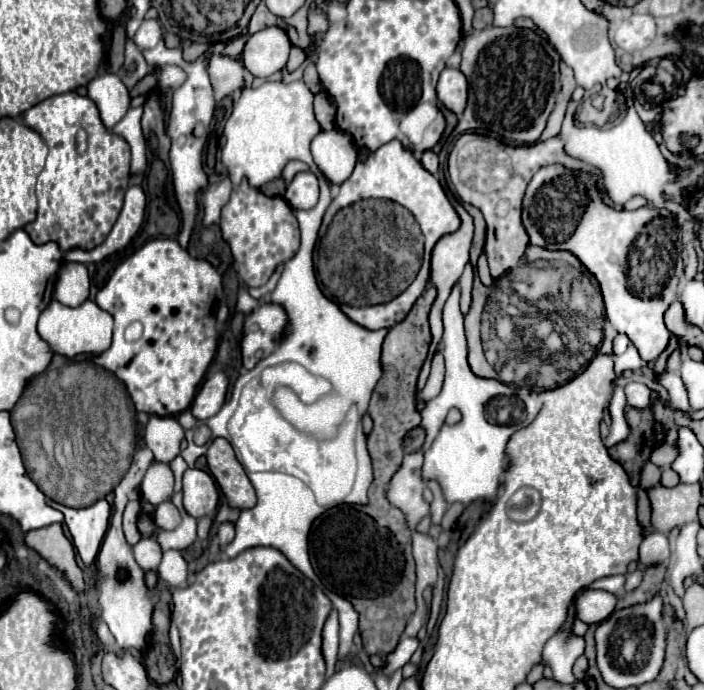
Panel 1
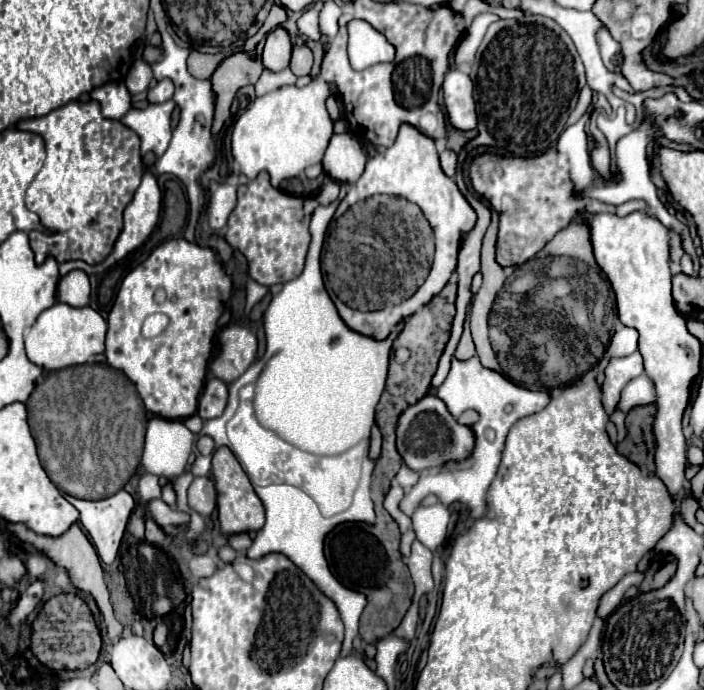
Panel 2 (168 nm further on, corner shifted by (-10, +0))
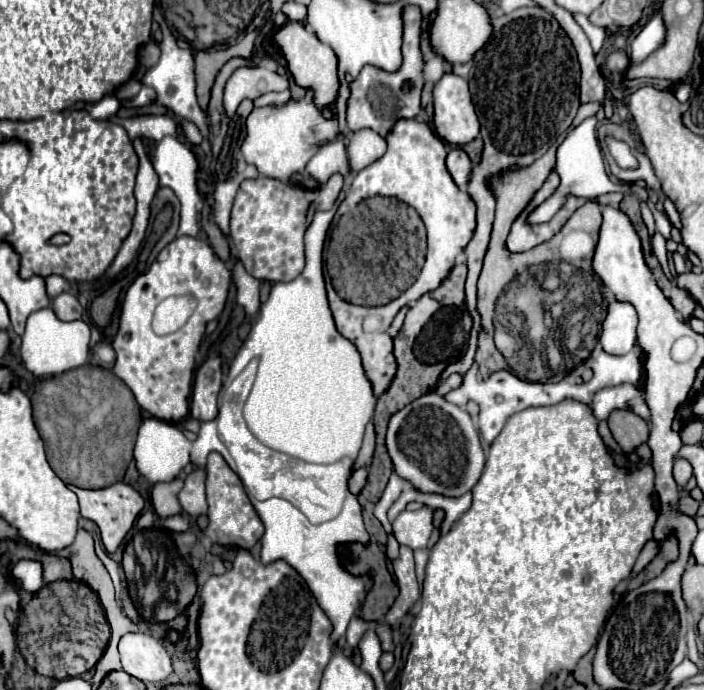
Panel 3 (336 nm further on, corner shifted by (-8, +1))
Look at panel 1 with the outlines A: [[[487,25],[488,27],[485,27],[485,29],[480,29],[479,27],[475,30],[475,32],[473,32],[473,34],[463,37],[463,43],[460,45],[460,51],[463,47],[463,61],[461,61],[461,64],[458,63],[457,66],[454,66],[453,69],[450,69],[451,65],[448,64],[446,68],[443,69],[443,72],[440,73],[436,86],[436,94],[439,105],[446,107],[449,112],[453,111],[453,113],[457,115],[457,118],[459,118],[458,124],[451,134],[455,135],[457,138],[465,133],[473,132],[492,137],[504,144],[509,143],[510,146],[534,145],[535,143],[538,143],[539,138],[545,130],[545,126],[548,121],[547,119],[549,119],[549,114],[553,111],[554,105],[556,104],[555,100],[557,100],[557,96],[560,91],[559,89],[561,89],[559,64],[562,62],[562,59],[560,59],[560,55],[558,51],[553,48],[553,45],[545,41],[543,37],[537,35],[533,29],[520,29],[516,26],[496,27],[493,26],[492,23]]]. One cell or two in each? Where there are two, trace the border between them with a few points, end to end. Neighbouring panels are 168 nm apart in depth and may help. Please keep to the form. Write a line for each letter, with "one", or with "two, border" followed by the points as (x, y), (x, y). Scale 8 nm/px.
A: two, border (457, 66), (467, 81), (467, 99), (459, 118)

